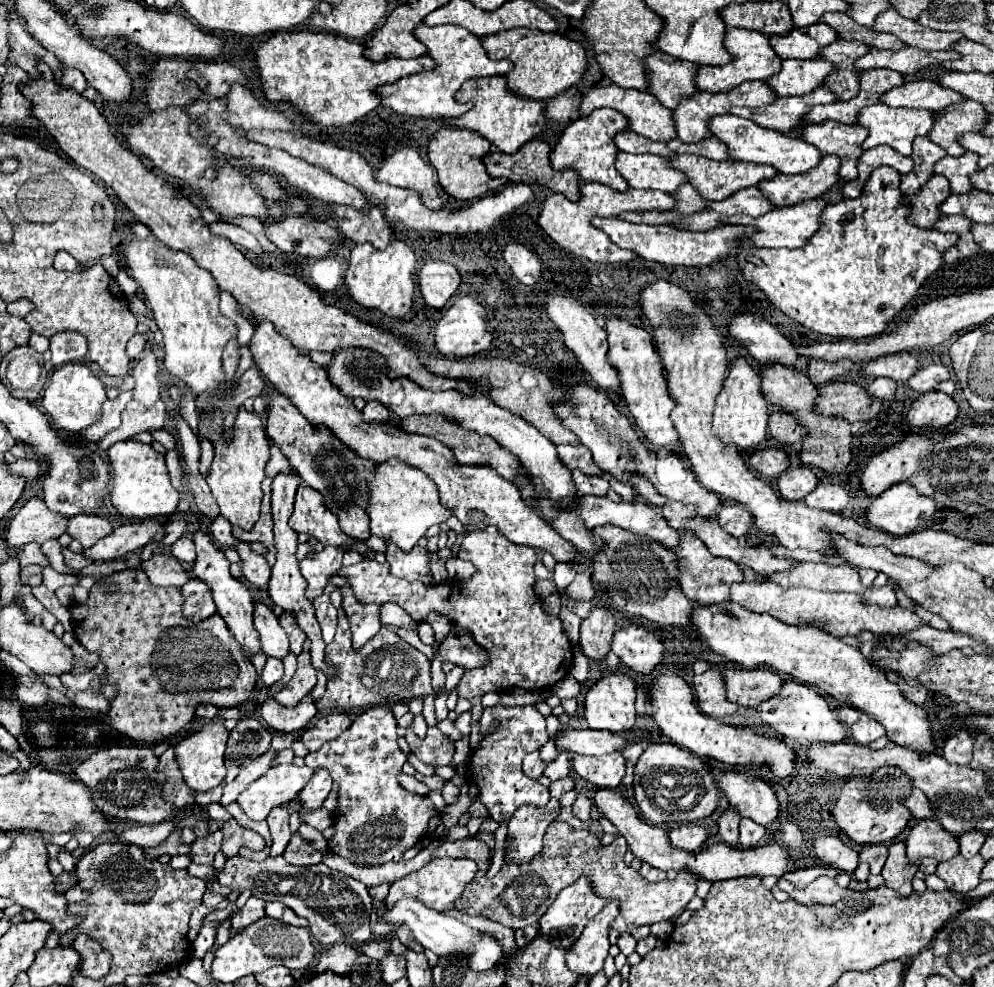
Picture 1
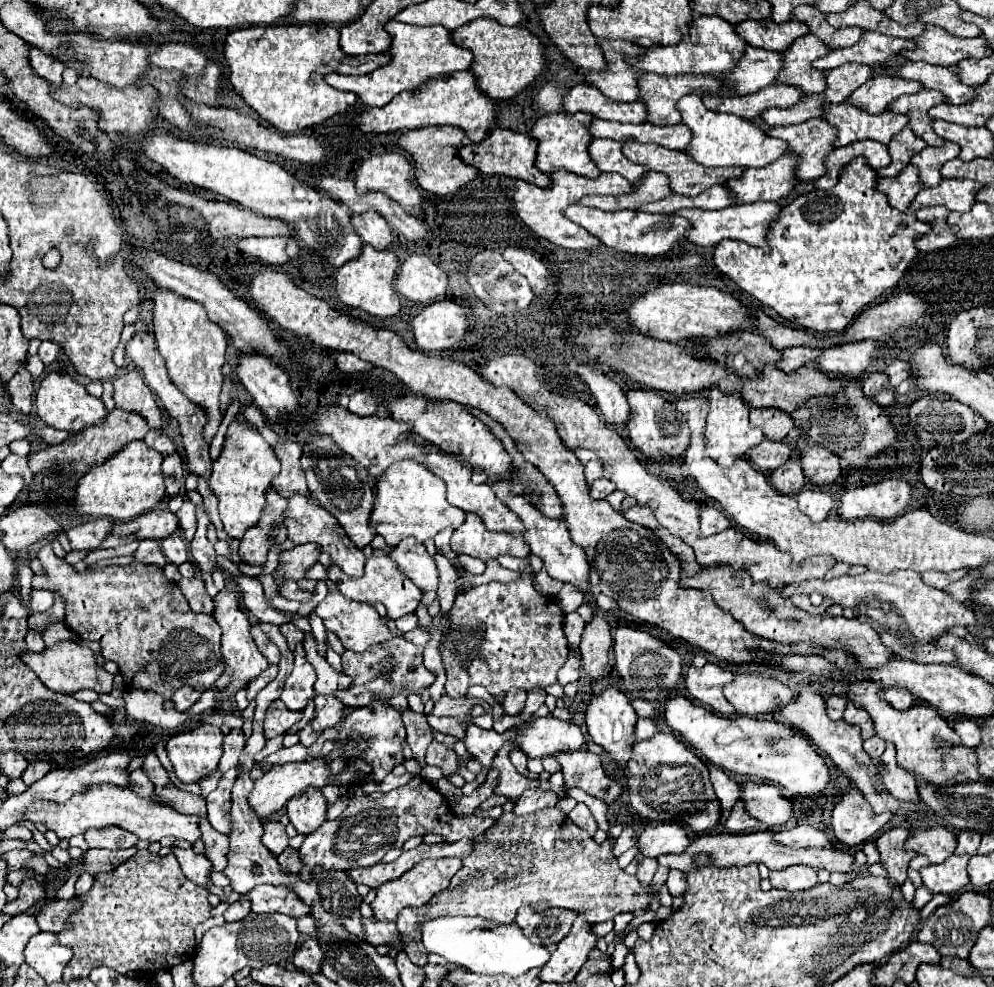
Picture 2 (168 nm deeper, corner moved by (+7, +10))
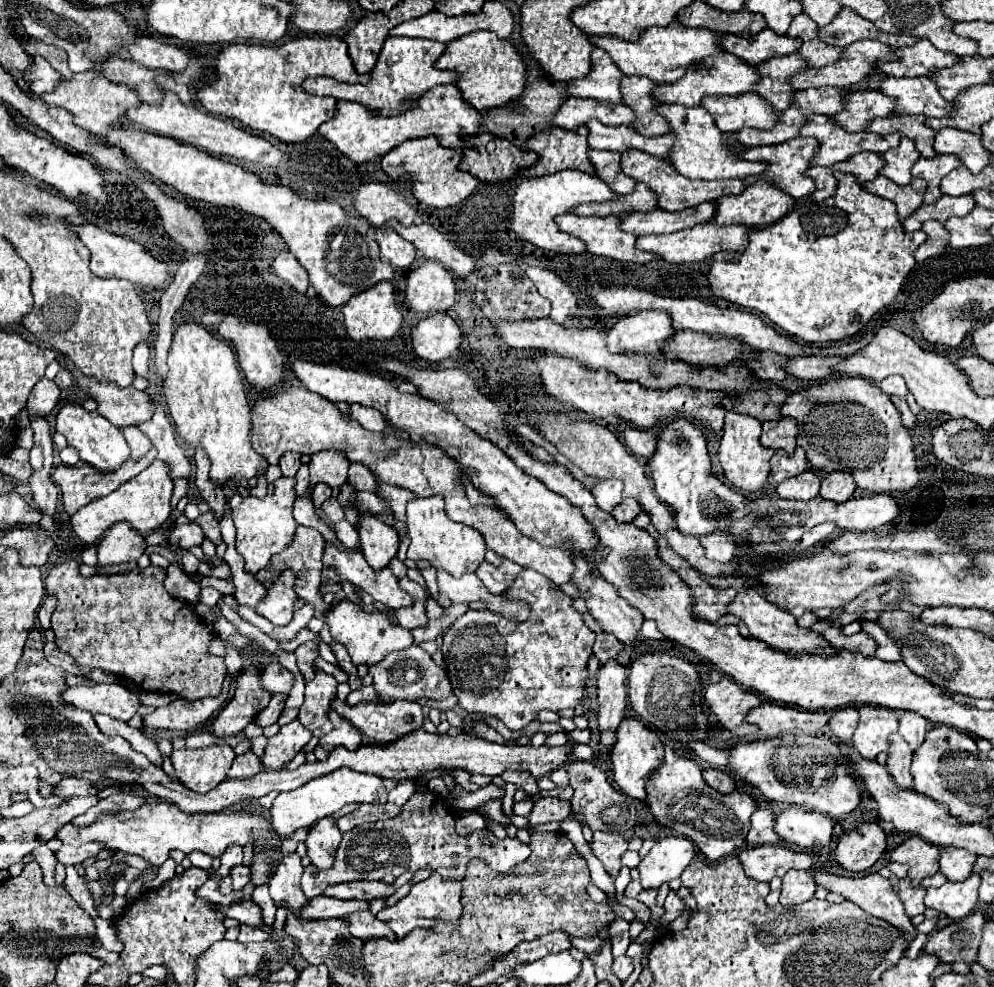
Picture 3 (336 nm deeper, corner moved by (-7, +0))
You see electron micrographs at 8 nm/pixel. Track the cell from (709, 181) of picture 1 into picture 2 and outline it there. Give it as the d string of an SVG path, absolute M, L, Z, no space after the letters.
M627 141L627 143L623 143L623 151L631 161L645 165L649 171L665 173L671 179L673 193L687 195L687 197L695 197L713 185L725 183L727 179L741 177L741 173L745 171L743 167L721 167L721 169L719 167L705 167L705 165L699 165L697 161L693 161L689 157L689 153L685 153L685 151L673 151L673 149L665 149L661 145L653 145L653 143L647 145L647 143L637 143L637 141Z

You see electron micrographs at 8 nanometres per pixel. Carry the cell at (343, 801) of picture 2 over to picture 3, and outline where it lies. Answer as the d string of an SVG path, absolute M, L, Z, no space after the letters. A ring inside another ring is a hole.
M412 782L399 783L396 788L388 793L388 802L402 807L414 793L414 789L418 788ZM417 787L417 788L416 788Z

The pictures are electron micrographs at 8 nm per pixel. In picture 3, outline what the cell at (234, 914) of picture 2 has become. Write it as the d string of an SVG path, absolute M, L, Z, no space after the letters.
M241 925L241 933L239 933L239 943L249 943L249 941L267 941L269 939L269 933L267 931L261 931L257 927L247 927L247 925Z

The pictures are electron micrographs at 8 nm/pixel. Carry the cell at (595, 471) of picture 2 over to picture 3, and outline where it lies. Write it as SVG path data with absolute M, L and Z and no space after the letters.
M619 479L597 481L597 485L591 489L597 507L607 513L611 513L623 501L621 491L623 491L623 481L619 481Z

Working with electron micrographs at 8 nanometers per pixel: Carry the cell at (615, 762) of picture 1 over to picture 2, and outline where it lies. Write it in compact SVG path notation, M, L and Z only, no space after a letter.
M579 749L569 753L557 753L555 759L561 765L567 787L579 787L599 797L603 803L617 801L621 785L615 783L611 777L607 777L599 755L587 749Z

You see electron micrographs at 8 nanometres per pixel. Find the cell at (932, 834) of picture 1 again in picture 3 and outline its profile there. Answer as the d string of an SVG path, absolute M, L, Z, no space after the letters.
M947 849L941 855L941 873L945 873L945 877L949 881L965 881L971 875L973 863L975 863L975 855L963 849Z

